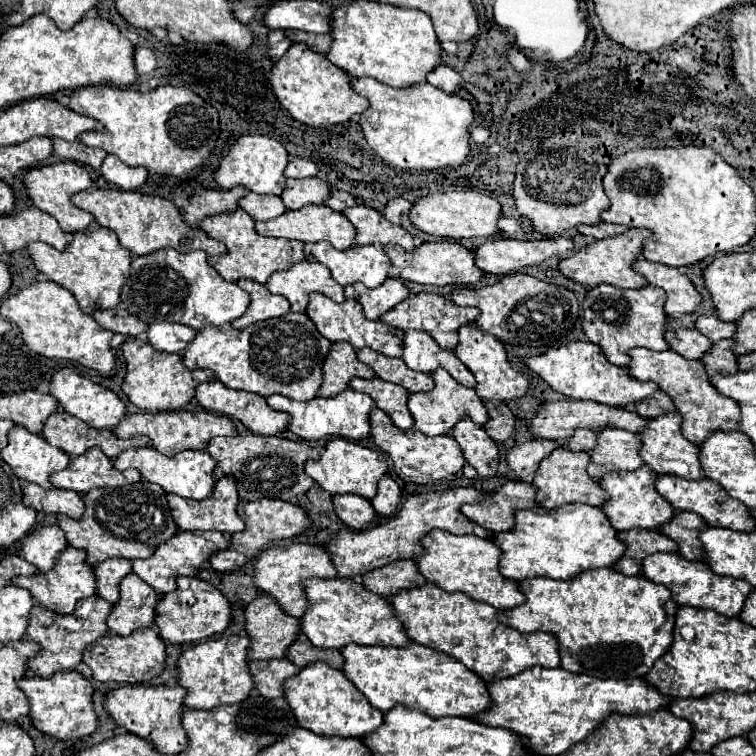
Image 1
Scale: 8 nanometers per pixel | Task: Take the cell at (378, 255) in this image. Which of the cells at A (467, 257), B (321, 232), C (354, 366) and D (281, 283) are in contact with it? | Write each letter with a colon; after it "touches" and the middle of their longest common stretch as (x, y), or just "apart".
A: touches (388, 256)
B: touches (334, 246)
C: apart
D: touches (329, 271)

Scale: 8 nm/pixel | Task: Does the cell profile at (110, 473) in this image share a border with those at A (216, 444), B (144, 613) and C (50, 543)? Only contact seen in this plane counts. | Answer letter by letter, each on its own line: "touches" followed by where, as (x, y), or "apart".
A: apart
B: apart
C: apart

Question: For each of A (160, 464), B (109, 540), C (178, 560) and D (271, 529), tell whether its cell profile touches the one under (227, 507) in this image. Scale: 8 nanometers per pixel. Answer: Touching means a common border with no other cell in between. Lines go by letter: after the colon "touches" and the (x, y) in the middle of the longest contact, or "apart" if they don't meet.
A: touches (193, 498)
B: touches (171, 513)
C: touches (206, 529)
D: touches (240, 518)

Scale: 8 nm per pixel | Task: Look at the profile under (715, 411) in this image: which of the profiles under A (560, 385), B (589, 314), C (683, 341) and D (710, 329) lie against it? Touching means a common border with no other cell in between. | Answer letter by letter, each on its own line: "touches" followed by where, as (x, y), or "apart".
A: touches (642, 380)
B: touches (644, 348)
C: touches (684, 356)
D: apart

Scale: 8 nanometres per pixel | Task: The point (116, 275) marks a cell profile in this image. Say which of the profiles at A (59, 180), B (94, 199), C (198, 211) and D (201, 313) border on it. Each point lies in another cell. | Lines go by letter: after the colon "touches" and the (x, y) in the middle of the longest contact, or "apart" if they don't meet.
A: touches (84, 229)
B: touches (117, 237)
C: apart
D: touches (125, 281)

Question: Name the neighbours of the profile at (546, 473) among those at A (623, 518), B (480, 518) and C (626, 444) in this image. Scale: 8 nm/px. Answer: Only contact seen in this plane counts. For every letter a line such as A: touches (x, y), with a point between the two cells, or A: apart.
A: touches (606, 491)
B: touches (536, 492)
C: touches (587, 468)

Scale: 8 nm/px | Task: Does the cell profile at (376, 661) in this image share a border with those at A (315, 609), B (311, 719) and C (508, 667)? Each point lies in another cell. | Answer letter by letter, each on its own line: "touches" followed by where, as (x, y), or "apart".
A: touches (375, 645)
B: touches (361, 692)
C: touches (454, 658)

